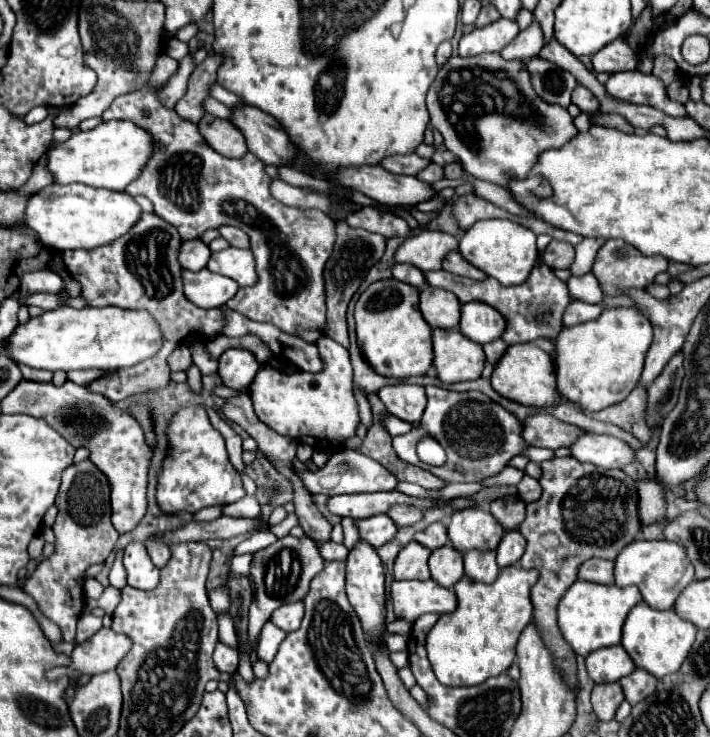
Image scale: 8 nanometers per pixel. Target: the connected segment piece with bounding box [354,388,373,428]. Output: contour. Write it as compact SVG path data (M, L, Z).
M354 388L354 395L357 399L358 407L359 407L359 416L361 422L369 428L372 425L373 417L370 408L370 404L368 403L367 398L361 393L360 390Z

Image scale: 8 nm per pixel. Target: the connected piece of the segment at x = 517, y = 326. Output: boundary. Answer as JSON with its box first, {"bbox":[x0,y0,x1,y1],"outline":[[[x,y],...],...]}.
{"bbox":[425,263,575,345],"outline":[[[543,263],[535,265],[531,275],[517,287],[503,287],[501,283],[497,283],[491,277],[487,281],[473,281],[473,279],[457,277],[457,275],[445,273],[445,271],[431,271],[431,273],[425,273],[425,277],[427,277],[427,283],[431,287],[455,293],[461,303],[483,301],[483,303],[491,305],[493,309],[497,309],[507,321],[507,327],[505,327],[505,331],[501,335],[501,339],[507,345],[527,343],[527,341],[535,341],[535,339],[541,339],[541,337],[547,337],[547,339],[553,341],[557,337],[557,333],[563,329],[563,313],[565,313],[565,309],[575,301],[569,295],[567,283],[557,279],[555,273]]]}

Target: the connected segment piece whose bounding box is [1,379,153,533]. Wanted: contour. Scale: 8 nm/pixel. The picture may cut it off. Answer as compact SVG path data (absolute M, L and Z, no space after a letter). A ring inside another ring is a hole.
M23 379L9 397L1 399L1 413L23 413L37 419L45 419L49 427L61 433L75 449L85 447L89 461L105 473L111 485L111 523L119 533L131 531L147 511L147 477L151 467L151 449L145 445L145 437L137 421L131 415L117 409L105 395L93 393L73 381L65 381L61 387L53 383L39 383Z

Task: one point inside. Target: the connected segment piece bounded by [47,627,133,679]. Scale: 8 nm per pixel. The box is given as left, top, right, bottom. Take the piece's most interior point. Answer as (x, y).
(104, 650)

